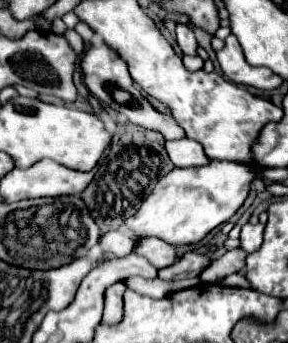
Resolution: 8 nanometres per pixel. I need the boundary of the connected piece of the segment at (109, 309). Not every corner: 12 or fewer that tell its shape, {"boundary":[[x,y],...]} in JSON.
{"boundary":[[125,281],[105,289],[103,321],[113,325],[123,317]]}

